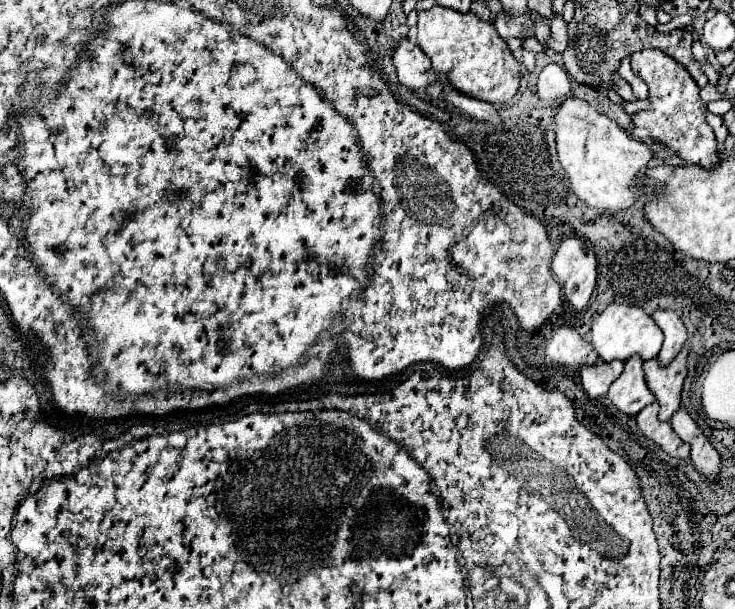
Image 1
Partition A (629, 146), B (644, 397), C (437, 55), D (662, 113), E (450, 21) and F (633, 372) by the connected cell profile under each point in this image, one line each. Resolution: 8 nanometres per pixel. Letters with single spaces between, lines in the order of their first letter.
A
B F
C E
D

